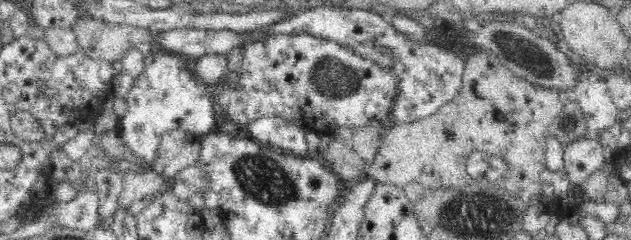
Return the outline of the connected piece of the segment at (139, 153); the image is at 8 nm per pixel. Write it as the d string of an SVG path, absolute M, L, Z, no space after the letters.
M152 49L143 61L142 71L134 77L132 88L124 97L127 108L123 117L116 121L115 129L136 159L152 163L158 157L162 137L168 131L182 130L202 137L217 130L214 114L218 93L242 89L240 69L224 74L220 81L206 82L202 76L198 76L198 70L196 75L182 75L180 63L180 57L170 57L168 51Z

